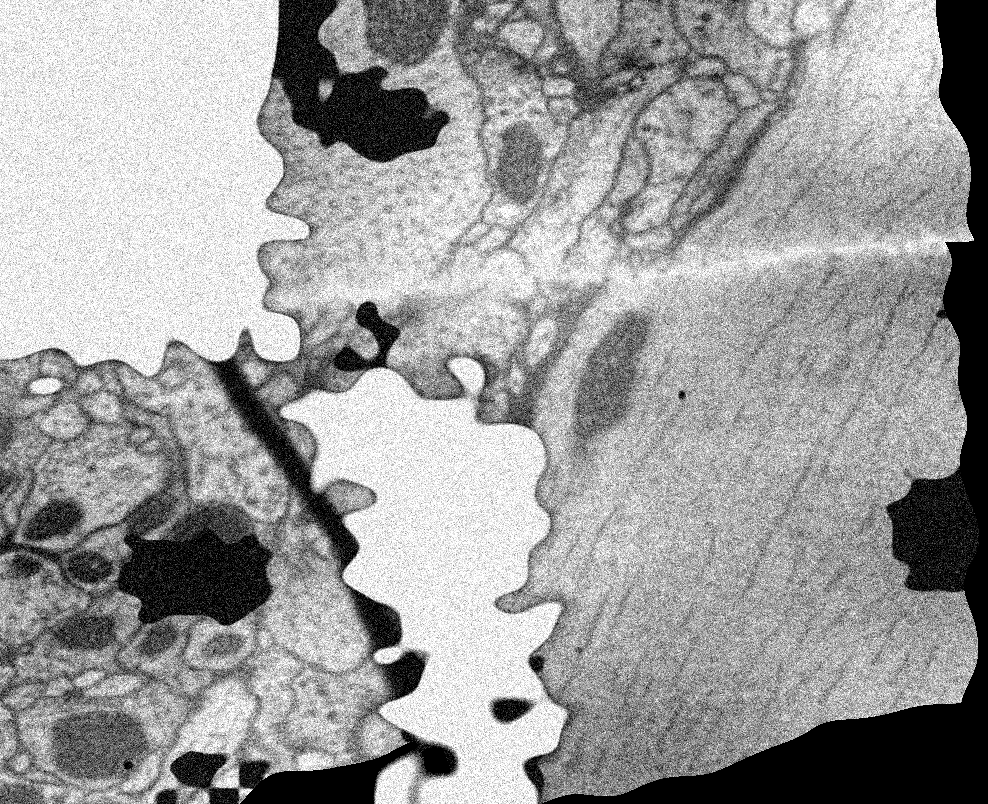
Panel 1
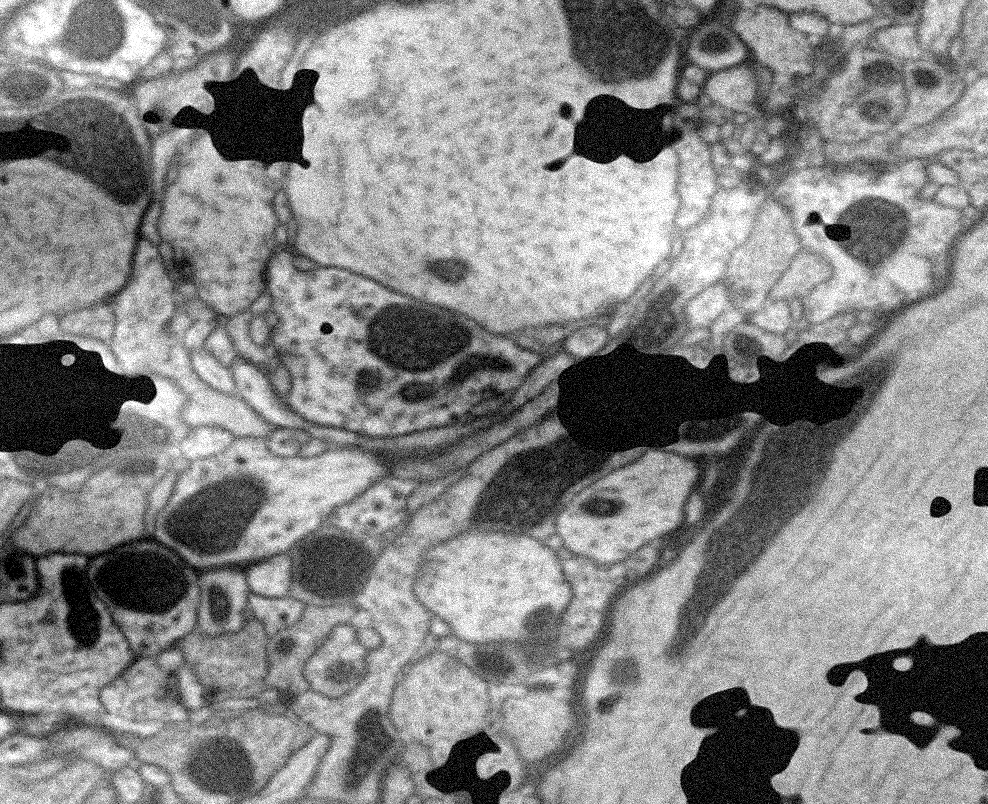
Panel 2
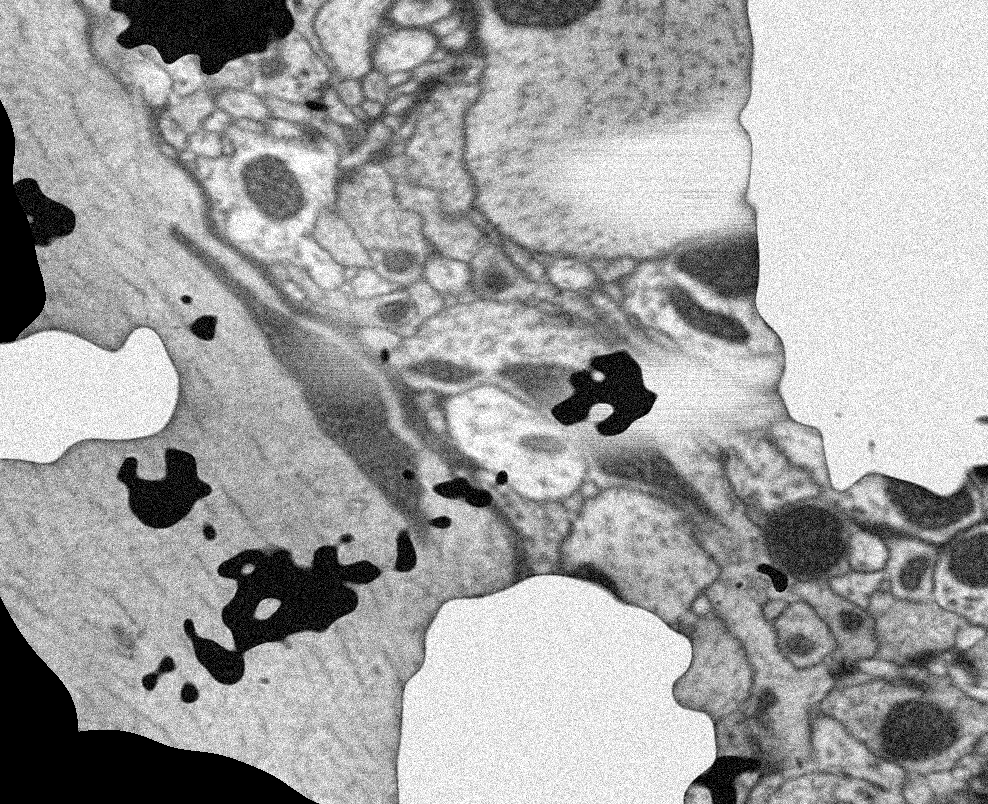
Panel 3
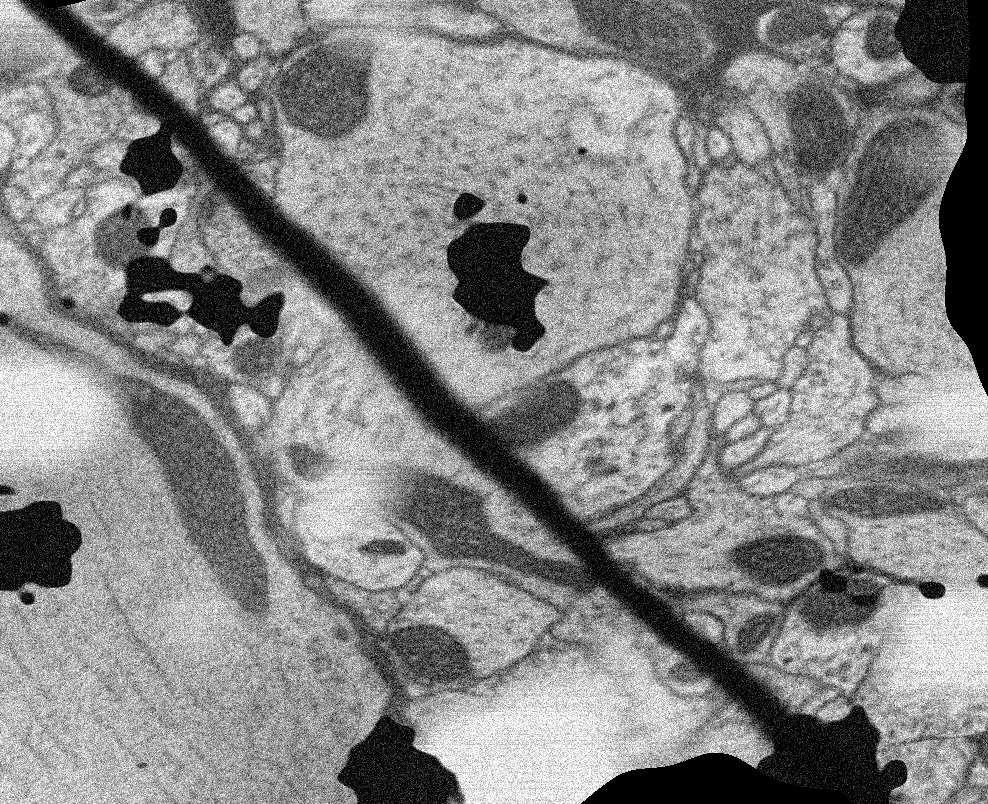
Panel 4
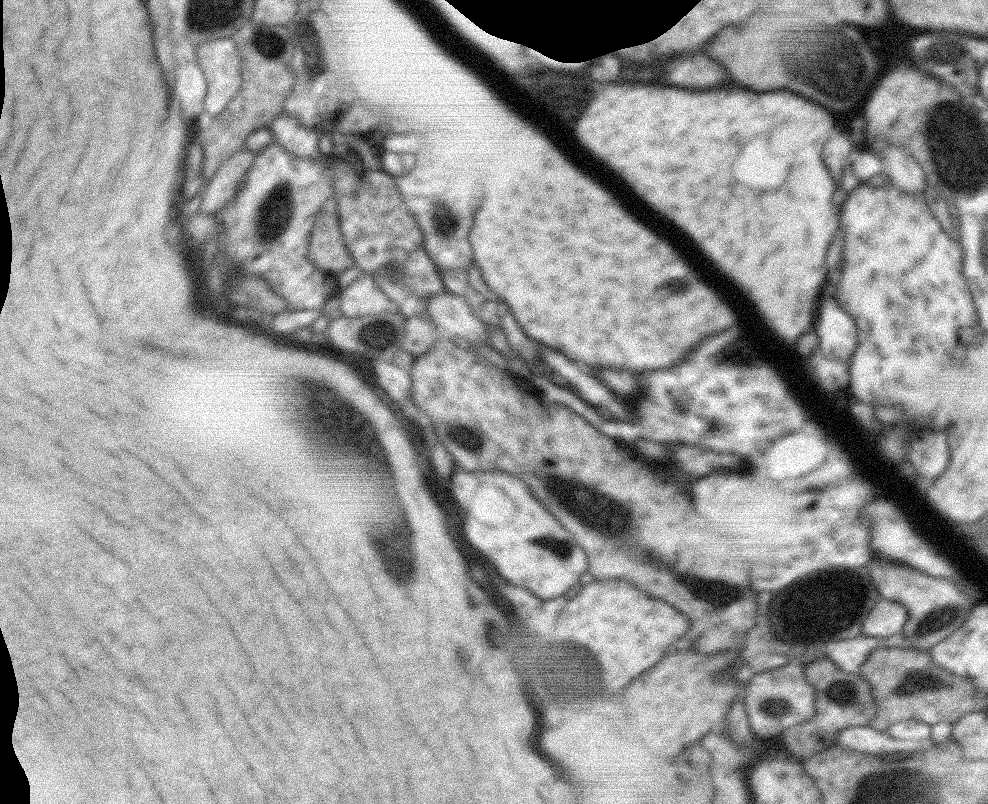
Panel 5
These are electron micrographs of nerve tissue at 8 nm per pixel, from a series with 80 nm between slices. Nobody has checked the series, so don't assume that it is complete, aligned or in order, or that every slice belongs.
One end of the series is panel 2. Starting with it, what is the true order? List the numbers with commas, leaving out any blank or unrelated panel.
2, 3, 4, 5, 1

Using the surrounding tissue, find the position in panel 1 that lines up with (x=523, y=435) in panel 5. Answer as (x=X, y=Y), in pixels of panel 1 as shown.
(x=428, y=353)

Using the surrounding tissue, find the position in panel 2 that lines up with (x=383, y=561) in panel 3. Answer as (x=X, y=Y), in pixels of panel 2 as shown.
(x=726, y=649)

